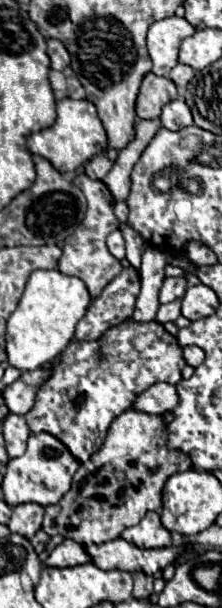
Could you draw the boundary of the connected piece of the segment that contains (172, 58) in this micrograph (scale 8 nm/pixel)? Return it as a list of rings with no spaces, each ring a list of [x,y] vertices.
[[[165,18],[155,22],[147,34],[147,48],[153,60],[153,74],[167,76],[177,64],[177,52],[181,42],[195,34],[195,28],[185,18]]]

